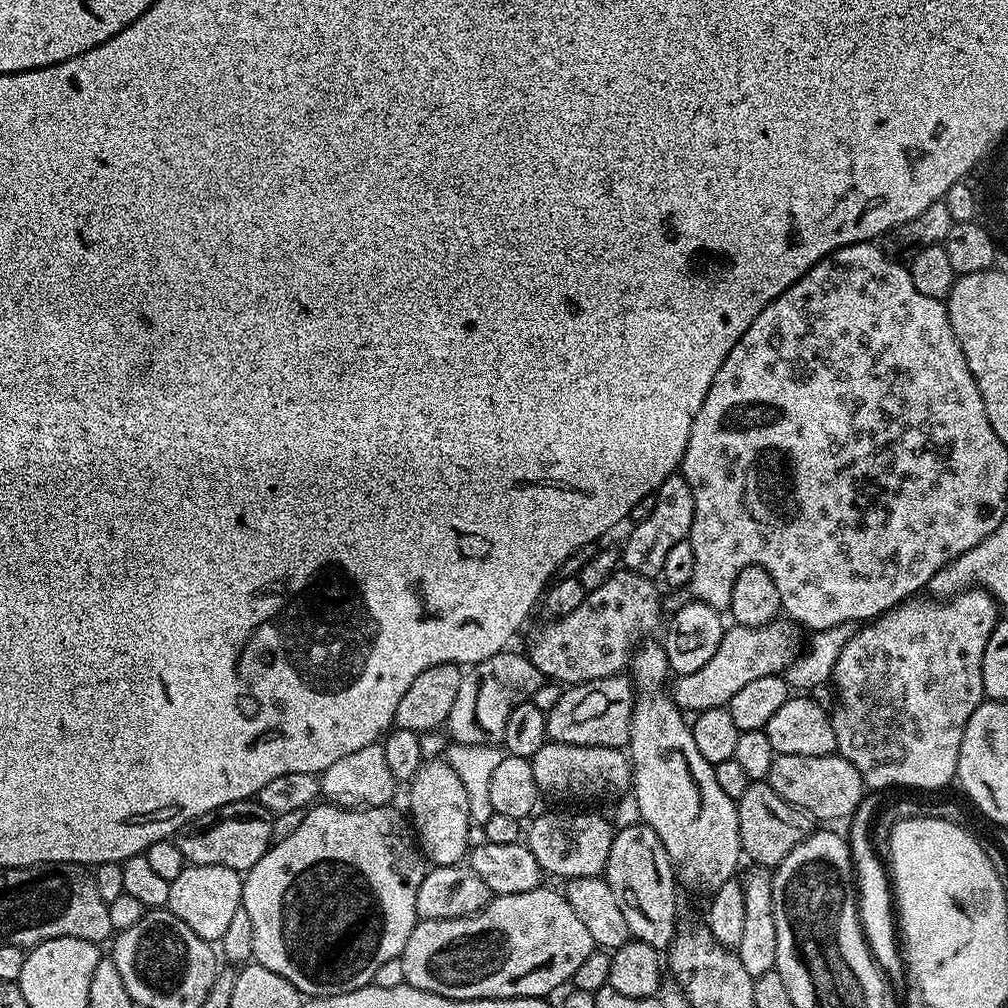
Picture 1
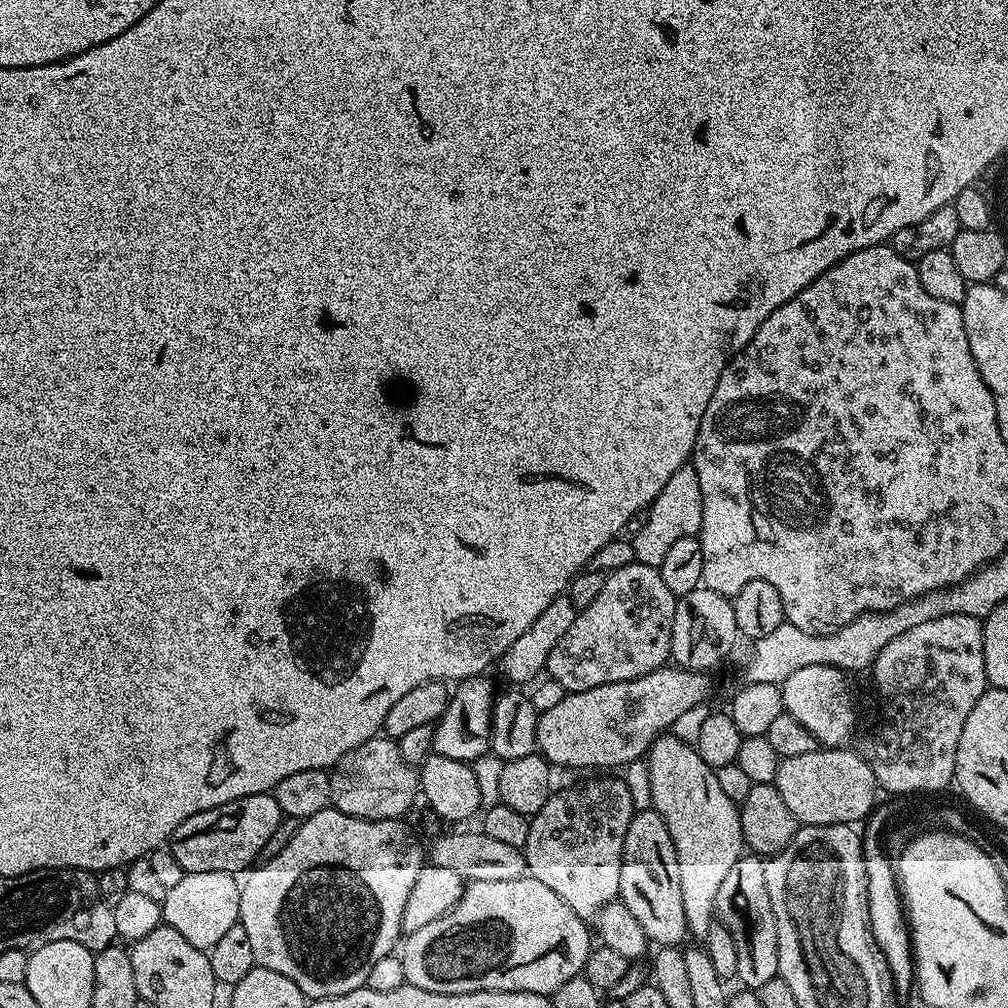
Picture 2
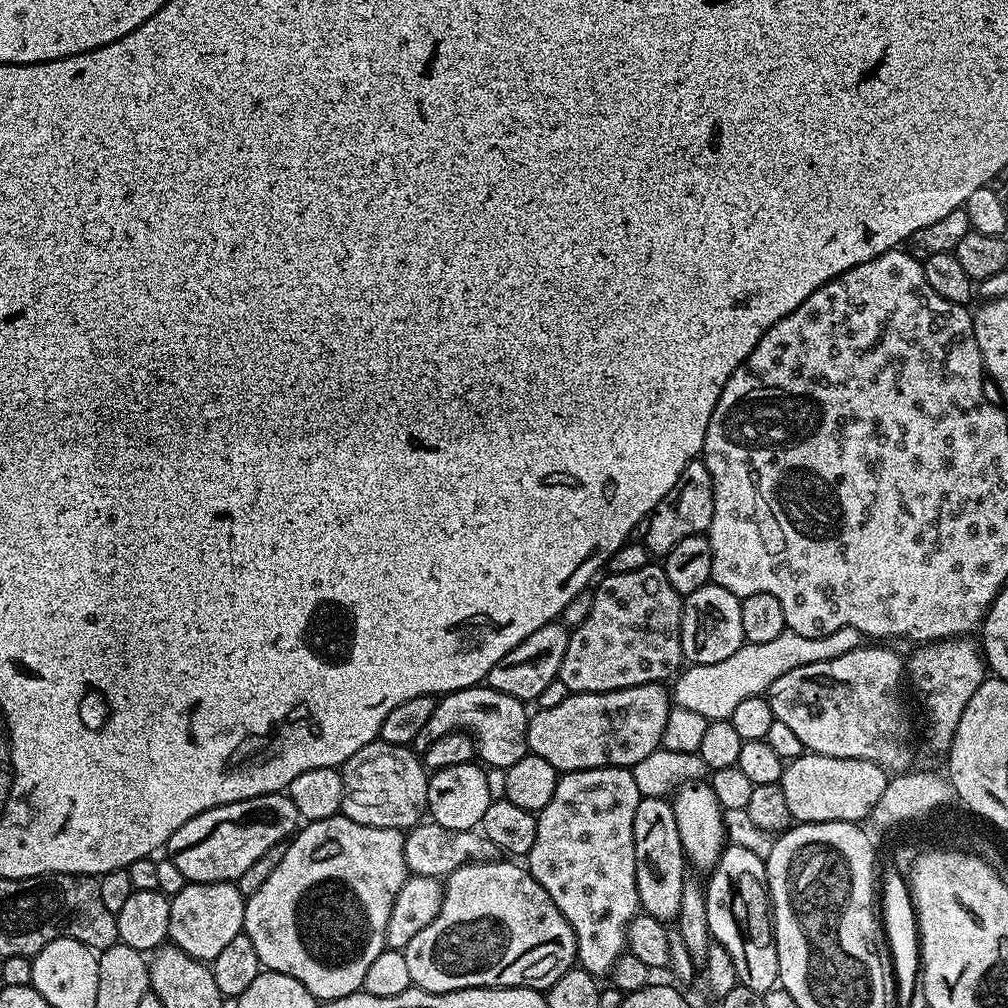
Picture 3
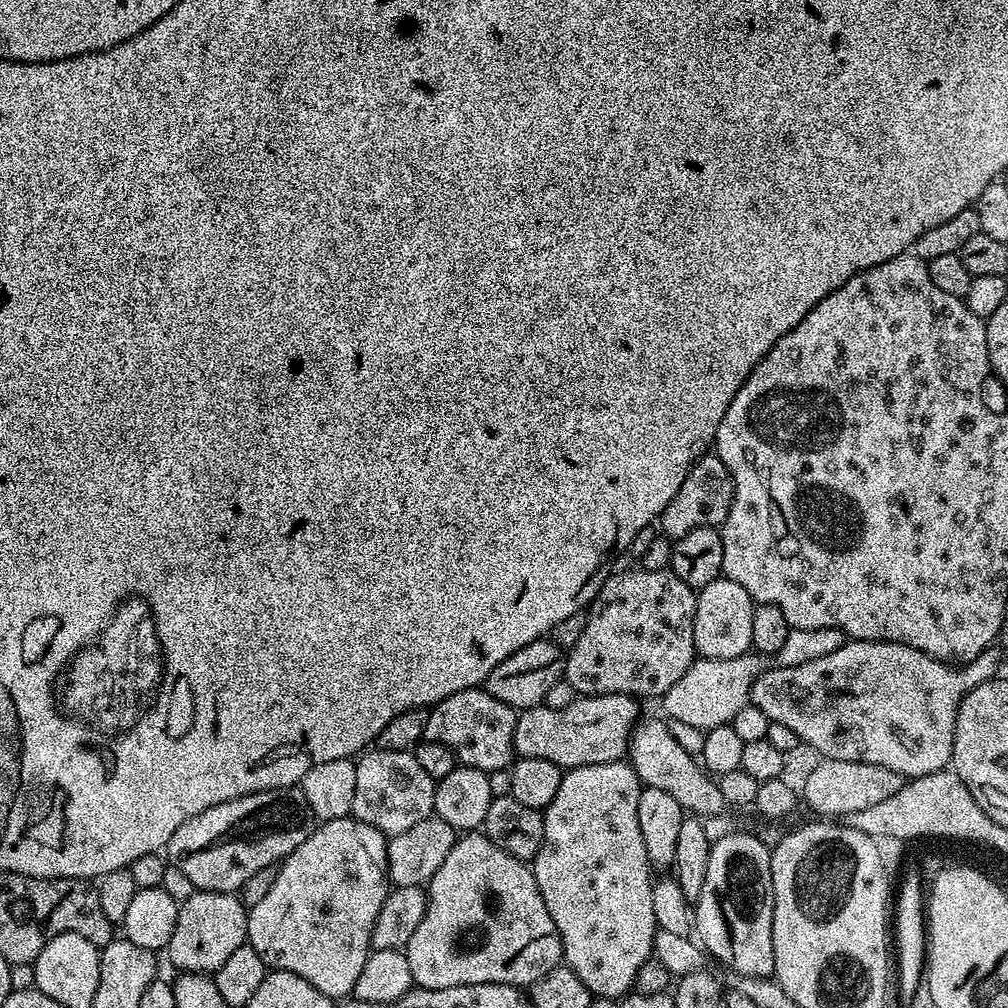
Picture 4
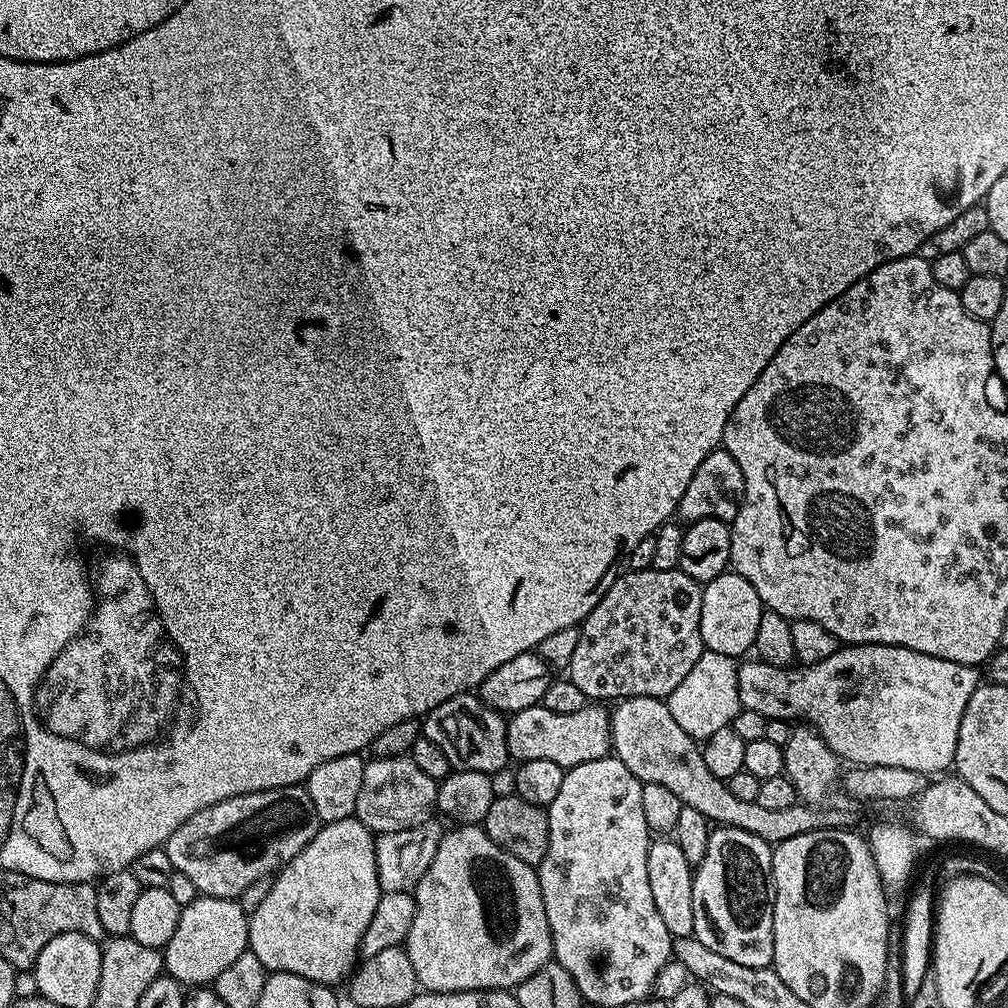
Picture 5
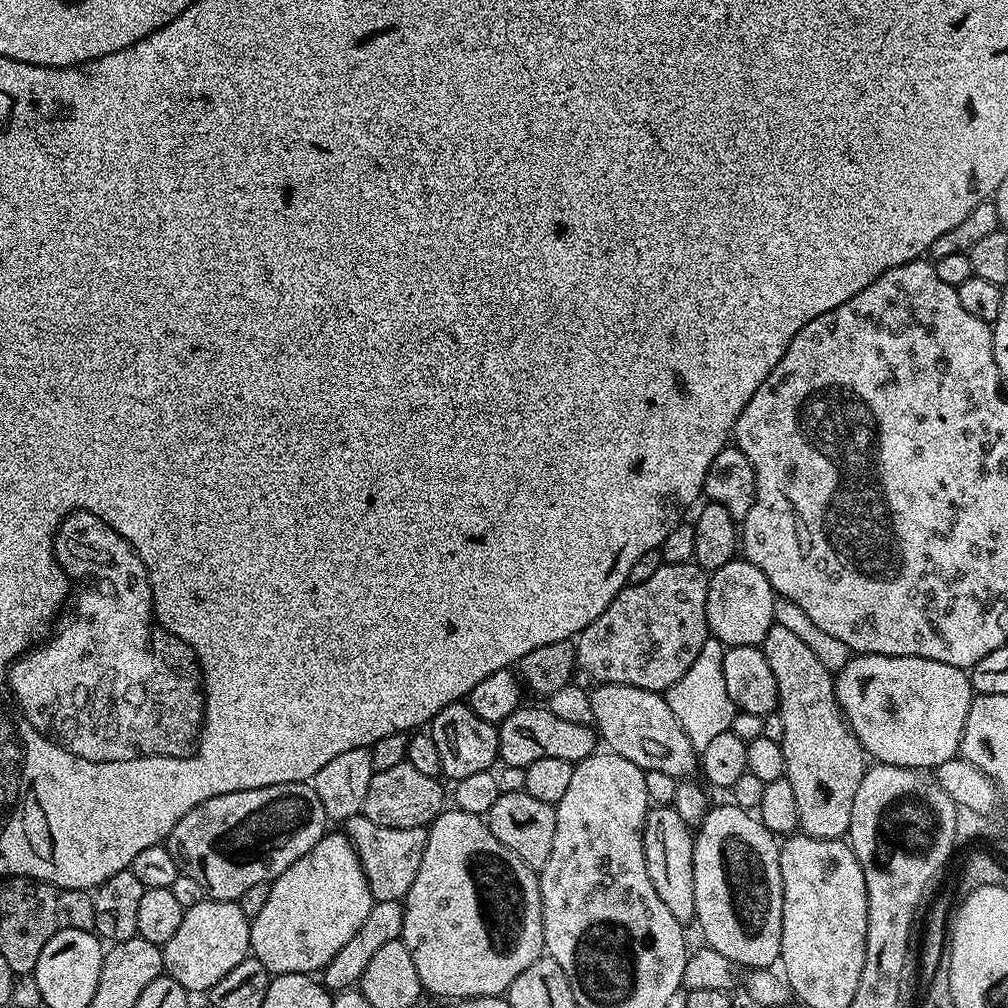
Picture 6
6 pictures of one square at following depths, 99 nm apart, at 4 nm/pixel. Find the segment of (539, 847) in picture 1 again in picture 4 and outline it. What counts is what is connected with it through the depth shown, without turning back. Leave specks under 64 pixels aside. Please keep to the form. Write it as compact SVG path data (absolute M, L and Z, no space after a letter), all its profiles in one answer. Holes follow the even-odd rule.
M628 762L591 764L581 768L567 769L562 778L562 786L558 786L558 794L554 794L554 802L550 802L550 806L543 809L542 846L538 850L536 859L530 864L534 878L538 882L538 890L542 894L542 902L546 902L546 910L550 910L550 918L554 918L554 926L560 935L560 941L564 947L563 963L571 968L574 974L578 974L578 978L582 978L582 982L592 991L593 996L620 998L631 993L636 983L638 970L642 970L644 963L652 956L652 943L658 931L654 916L654 898L652 897L654 876L651 876L653 873L650 871L648 863L646 842L642 842L642 830L638 826L638 798L641 787L642 783L638 774Z

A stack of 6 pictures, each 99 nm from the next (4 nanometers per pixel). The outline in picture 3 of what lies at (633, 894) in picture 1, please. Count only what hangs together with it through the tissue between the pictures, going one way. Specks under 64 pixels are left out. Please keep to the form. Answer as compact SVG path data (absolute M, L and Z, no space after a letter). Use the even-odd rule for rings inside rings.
M646 797L634 810L634 854L636 855L636 889L641 909L661 922L675 921L682 902L682 886L686 879L684 847L678 838L678 822L674 820L671 799Z

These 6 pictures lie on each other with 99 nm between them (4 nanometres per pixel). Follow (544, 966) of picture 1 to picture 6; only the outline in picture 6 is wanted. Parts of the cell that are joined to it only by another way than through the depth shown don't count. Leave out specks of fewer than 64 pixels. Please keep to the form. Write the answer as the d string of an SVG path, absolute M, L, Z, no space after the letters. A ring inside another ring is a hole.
M452 806L441 811L440 815L427 825L428 841L422 854L422 866L418 866L418 875L414 878L414 886L410 886L402 903L404 906L404 935L402 937L406 950L410 950L410 958L414 958L414 967L418 970L418 978L422 982L425 993L433 992L436 996L449 996L452 1002L470 1000L473 996L504 996L510 982L530 966L539 956L545 955L544 919L542 918L542 898L540 897L540 882L537 873L518 854L506 850L498 838L488 829L487 823L481 817L463 812L461 808Z

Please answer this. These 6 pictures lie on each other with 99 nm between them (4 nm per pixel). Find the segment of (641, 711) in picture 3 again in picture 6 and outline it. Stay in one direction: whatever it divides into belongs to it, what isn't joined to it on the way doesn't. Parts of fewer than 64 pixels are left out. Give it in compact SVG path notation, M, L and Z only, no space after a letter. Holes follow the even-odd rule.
M521 706L498 725L500 729L499 759L507 766L526 769L538 758L562 758L574 766L592 755L598 748L598 736L587 724L566 722L558 718L547 706L527 708Z

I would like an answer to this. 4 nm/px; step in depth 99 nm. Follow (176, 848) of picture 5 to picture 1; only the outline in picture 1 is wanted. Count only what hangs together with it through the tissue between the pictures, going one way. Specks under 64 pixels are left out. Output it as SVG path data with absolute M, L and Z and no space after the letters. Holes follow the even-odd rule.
M255 799L239 800L193 818L176 833L174 839L188 864L226 866L244 874L255 866L258 858L262 858L273 843L273 819L272 813L267 812Z

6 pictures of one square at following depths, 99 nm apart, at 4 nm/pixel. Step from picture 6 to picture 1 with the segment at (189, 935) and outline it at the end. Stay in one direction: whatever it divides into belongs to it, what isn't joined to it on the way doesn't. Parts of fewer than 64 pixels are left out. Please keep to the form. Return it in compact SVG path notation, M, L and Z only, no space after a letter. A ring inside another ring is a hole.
M188 864L178 874L178 878L170 881L170 898L167 909L173 912L200 940L219 942L222 934L230 926L234 910L242 907L244 898L244 882L241 873L230 870L226 866L198 866Z

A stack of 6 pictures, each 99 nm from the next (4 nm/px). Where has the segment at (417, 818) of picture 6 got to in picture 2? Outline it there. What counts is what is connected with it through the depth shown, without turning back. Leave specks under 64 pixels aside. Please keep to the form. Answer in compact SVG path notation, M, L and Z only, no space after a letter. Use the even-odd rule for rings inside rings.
M383 734L362 742L330 768L331 807L363 820L399 820L418 800L418 772L402 758L396 740Z

